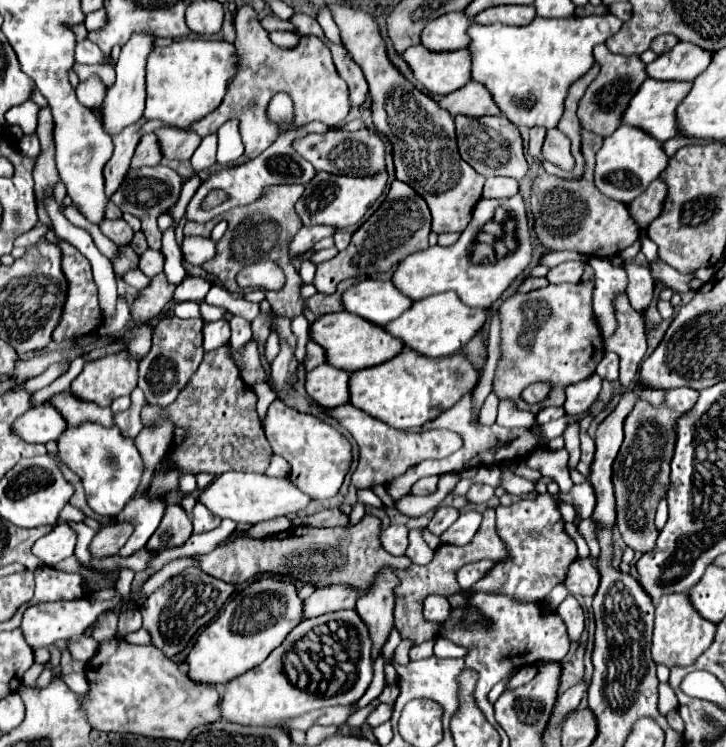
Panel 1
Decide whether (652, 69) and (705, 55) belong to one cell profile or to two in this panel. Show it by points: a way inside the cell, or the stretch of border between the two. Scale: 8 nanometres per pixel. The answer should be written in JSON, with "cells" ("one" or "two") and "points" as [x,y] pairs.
{"cells":"one","points":[[664,75]]}

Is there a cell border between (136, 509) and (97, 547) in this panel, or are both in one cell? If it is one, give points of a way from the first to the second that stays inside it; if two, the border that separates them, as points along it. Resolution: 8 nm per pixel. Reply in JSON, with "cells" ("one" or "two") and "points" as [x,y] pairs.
{"cells":"two","points":[[118,521],[132,521],[134,523],[134,532],[133,534],[131,534],[130,539],[127,540],[125,547],[119,552],[119,555]]}

